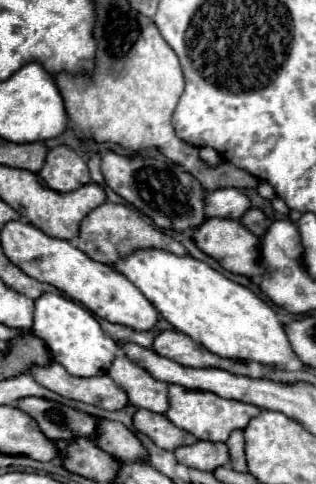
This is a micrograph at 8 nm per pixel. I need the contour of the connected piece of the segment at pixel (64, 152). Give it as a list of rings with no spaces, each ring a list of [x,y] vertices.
[[[68,146],[50,148],[38,176],[52,190],[58,190],[58,192],[70,192],[90,182],[90,172],[86,162]]]

